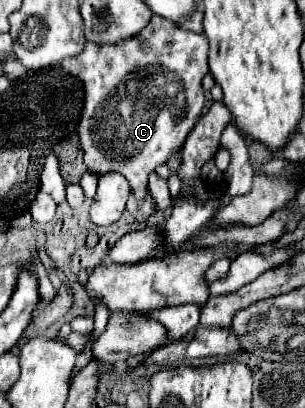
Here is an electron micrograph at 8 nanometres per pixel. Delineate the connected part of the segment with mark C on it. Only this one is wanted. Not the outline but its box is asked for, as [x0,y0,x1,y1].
[62,16,210,202]

